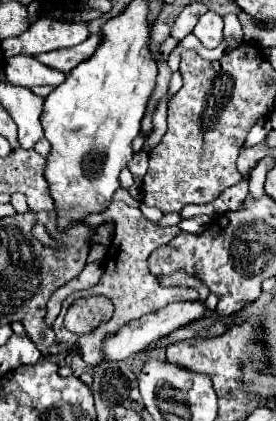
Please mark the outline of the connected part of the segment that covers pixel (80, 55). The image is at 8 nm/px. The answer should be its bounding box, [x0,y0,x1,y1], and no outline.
[35,34,101,74]

